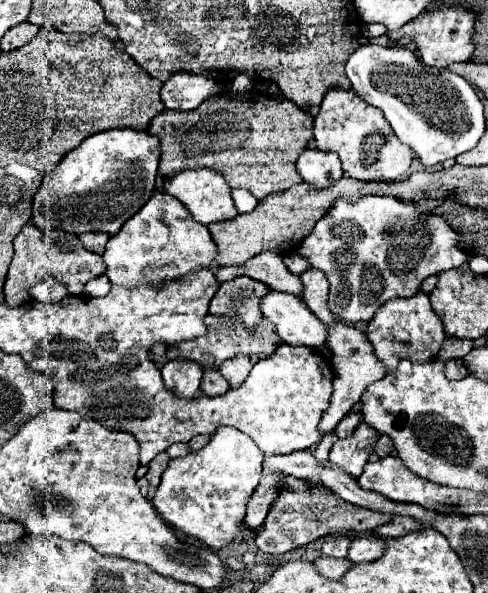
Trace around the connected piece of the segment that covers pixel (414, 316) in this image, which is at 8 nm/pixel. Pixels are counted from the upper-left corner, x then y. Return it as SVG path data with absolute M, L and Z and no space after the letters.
M416 293L410 299L392 299L384 303L368 323L366 335L368 341L374 345L374 353L386 365L388 371L392 371L392 363L396 365L402 357L410 359L412 363L426 363L436 359L436 353L440 351L440 345L446 339L442 321L432 311L426 293Z

